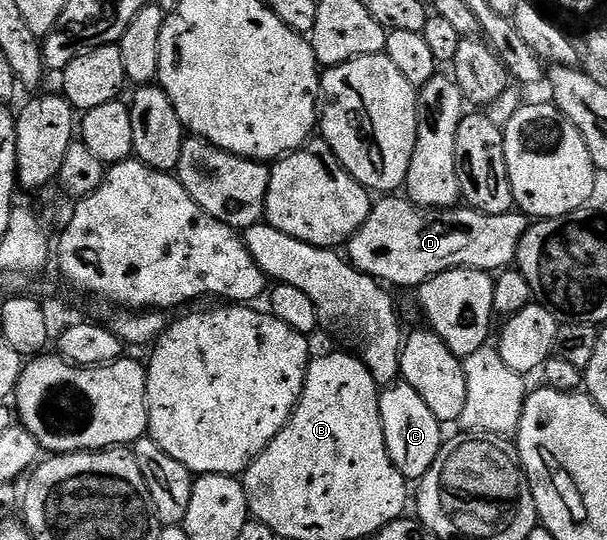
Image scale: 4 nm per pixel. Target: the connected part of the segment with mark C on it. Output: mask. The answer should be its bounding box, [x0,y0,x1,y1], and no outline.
[378,382,444,482]

